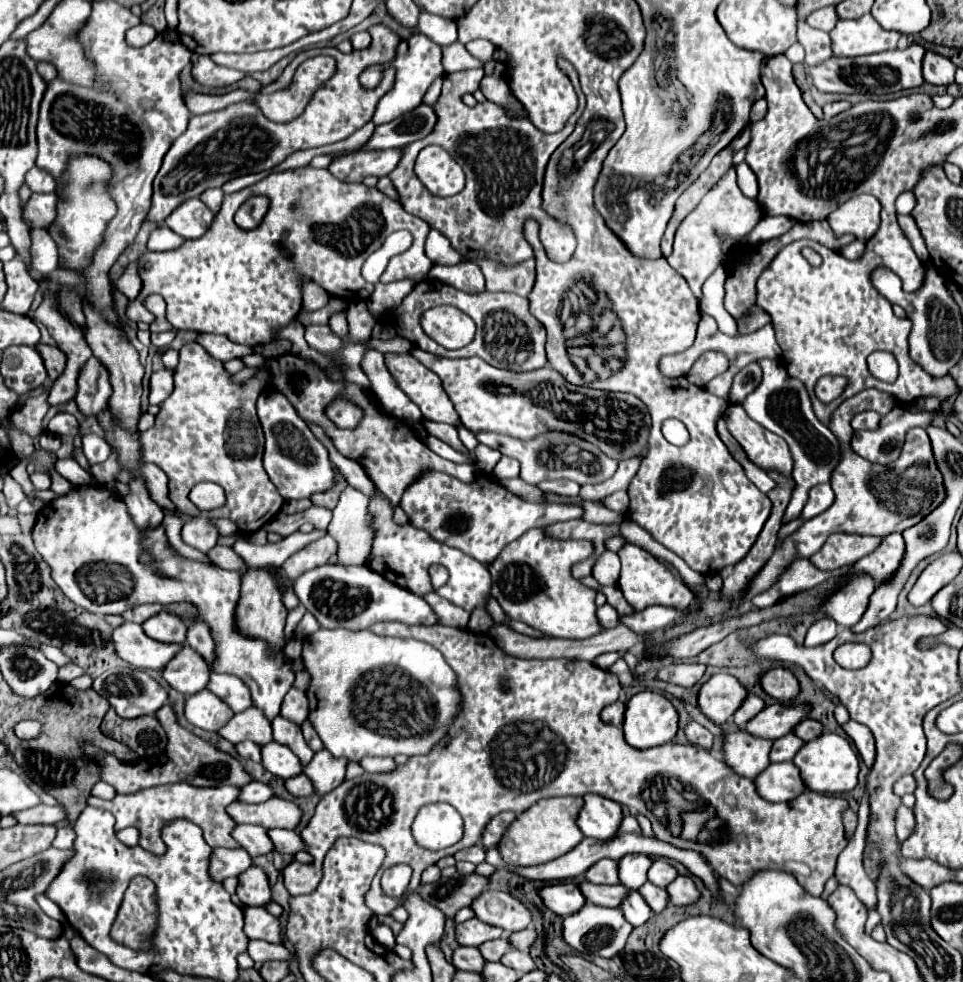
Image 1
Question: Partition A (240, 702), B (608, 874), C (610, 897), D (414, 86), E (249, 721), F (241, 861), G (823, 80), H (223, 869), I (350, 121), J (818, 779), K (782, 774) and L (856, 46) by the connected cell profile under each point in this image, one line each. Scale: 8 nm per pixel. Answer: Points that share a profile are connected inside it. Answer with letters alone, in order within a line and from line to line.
A
B
C
D
E
F H
G
I
J
K
L

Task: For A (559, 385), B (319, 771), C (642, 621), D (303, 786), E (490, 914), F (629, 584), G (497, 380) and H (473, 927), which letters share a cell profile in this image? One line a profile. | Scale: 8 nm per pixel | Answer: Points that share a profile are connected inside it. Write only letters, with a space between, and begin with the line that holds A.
A G
B
C
D
E
F
H

